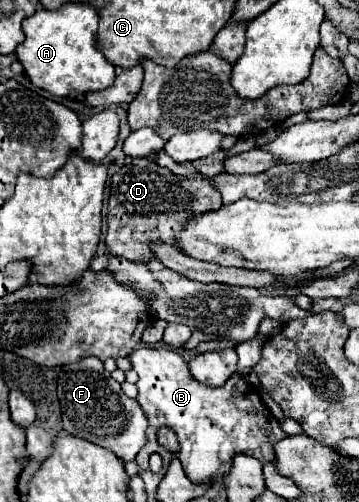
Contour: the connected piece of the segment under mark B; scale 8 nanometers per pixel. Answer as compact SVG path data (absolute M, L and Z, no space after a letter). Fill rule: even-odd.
M137 348L127 358L131 360L133 370L139 374L137 402L149 418L149 442L143 450L161 454L163 466L167 466L175 458L175 452L165 450L157 442L157 430L163 426L171 428L179 438L181 448L177 456L207 456L207 460L211 460L215 458L215 448L231 446L231 456L237 452L245 452L253 458L259 458L261 462L275 460L273 444L281 440L285 432L279 428L279 422L263 404L259 392L243 376L233 374L223 386L209 388L191 376L187 362L175 350Z

